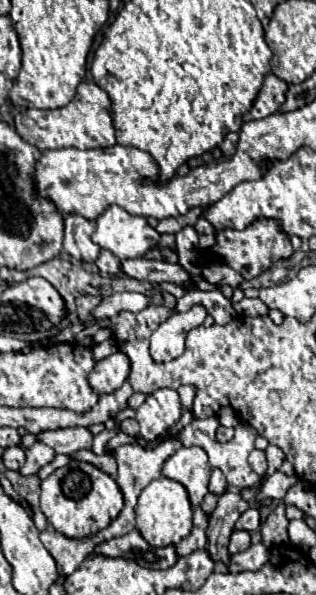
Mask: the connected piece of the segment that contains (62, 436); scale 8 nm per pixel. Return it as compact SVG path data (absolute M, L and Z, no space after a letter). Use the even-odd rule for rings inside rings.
M62 428L40 432L36 438L54 448L56 454L74 454L78 450L90 450L94 434L88 428Z

